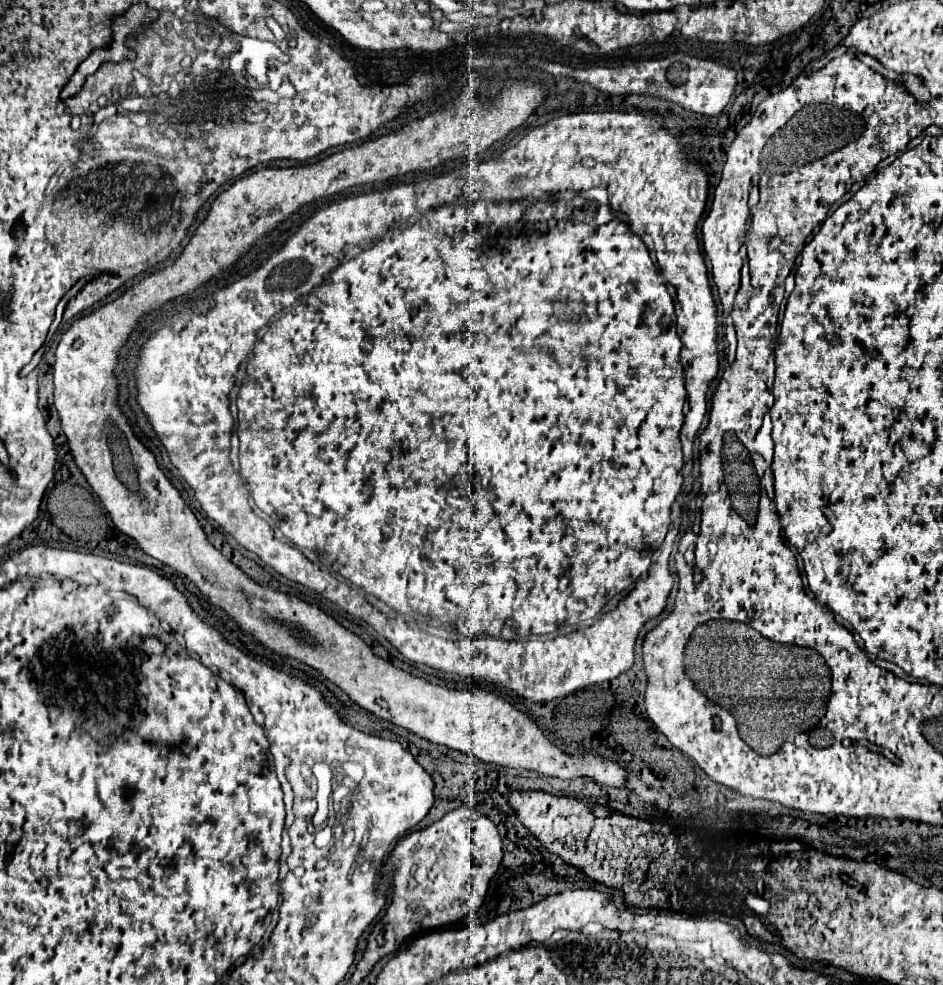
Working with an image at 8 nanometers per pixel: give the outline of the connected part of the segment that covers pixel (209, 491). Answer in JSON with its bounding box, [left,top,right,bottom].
[136,109,719,701]

